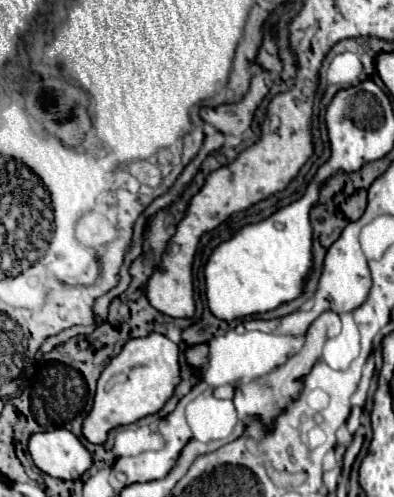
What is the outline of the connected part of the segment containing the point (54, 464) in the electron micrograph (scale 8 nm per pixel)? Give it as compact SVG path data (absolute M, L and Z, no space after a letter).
M68 430L34 434L28 452L42 472L60 480L78 480L94 464L86 446Z

